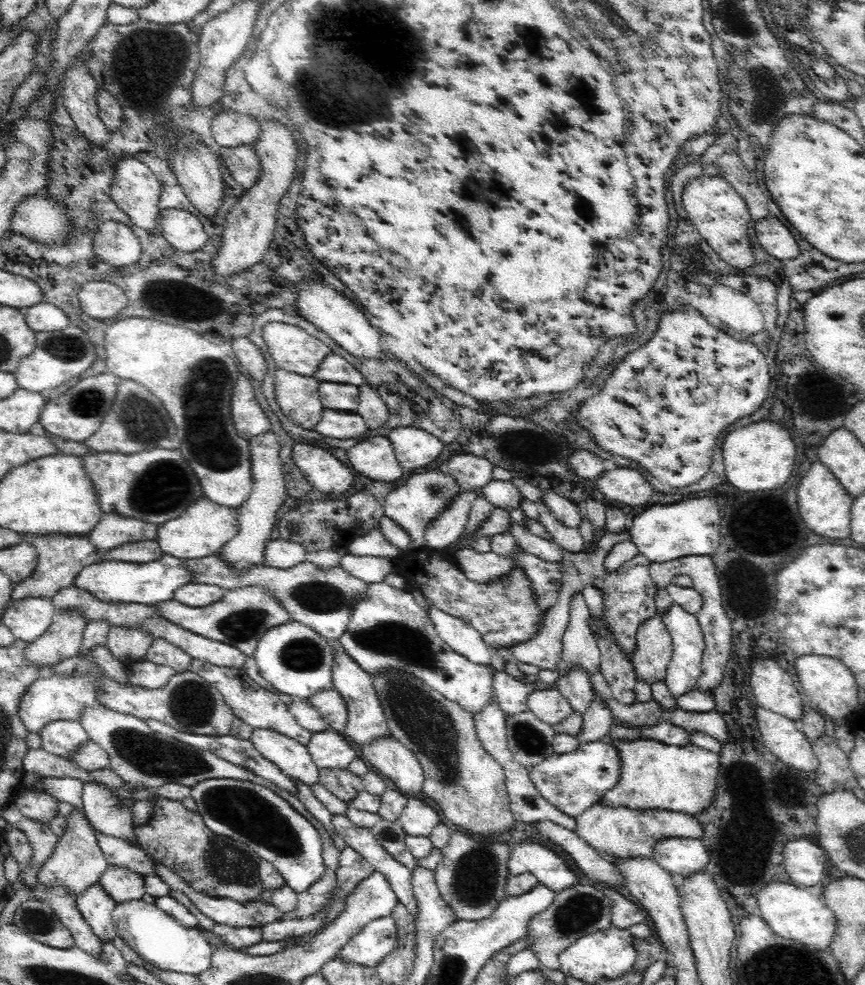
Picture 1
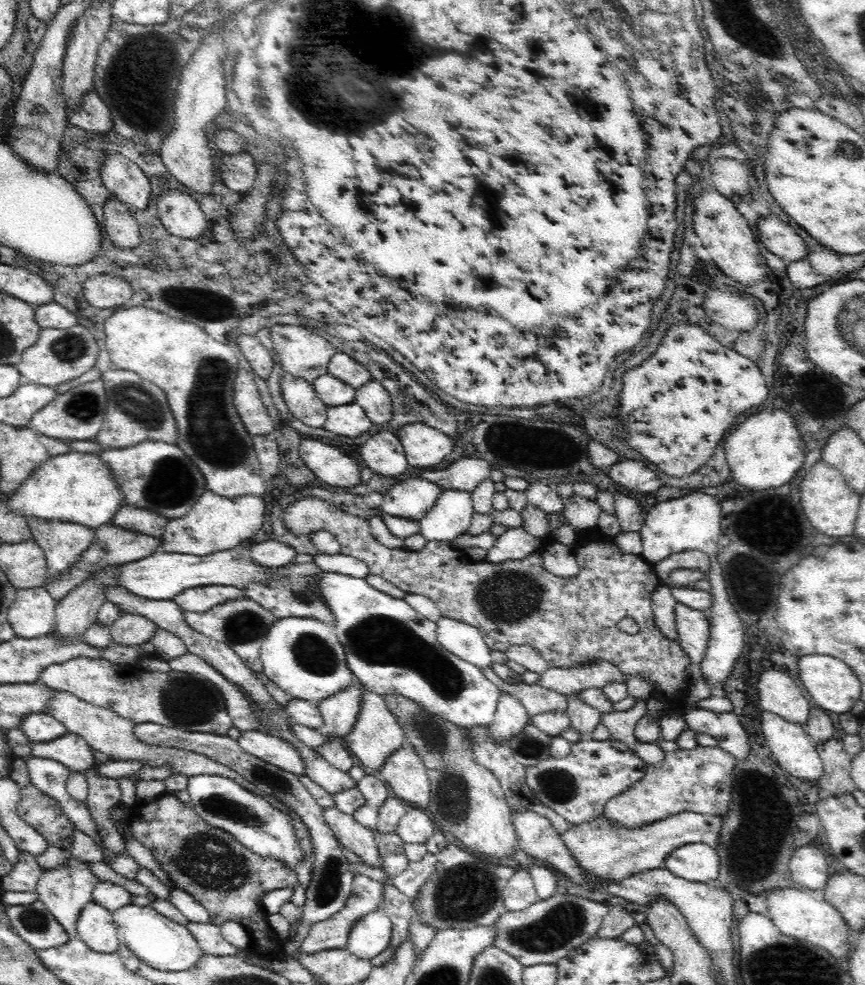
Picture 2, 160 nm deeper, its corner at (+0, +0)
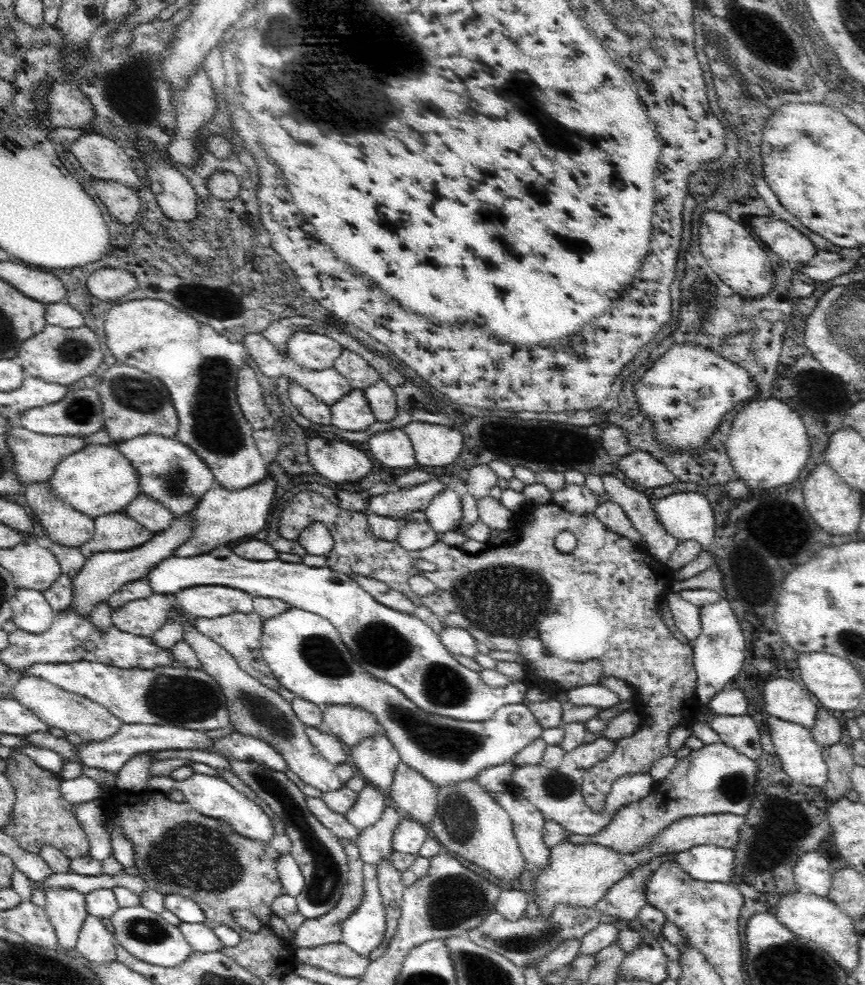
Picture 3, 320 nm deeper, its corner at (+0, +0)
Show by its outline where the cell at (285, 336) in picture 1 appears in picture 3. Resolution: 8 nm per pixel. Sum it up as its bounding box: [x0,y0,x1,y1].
[287,330,343,370]

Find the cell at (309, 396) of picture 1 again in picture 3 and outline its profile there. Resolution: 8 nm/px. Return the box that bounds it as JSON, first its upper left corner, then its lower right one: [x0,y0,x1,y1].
[289,383,331,426]

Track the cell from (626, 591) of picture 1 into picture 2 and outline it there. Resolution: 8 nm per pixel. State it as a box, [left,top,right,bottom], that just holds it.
[282,496,690,714]

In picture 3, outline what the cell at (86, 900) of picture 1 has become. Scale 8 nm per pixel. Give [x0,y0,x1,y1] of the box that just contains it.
[77,915,117,966]

